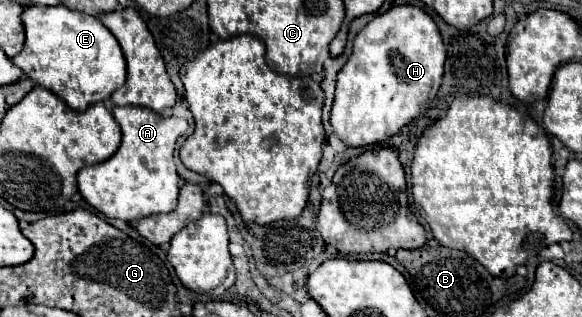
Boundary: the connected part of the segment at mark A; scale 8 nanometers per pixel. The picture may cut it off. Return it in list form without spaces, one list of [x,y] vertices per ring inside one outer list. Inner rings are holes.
[[[116,105],[112,115],[122,129],[122,145],[108,161],[80,169],[78,191],[106,217],[116,217],[128,223],[172,211],[180,187],[180,177],[174,165],[174,147],[186,133],[188,121],[184,117],[164,117],[136,105]]]

